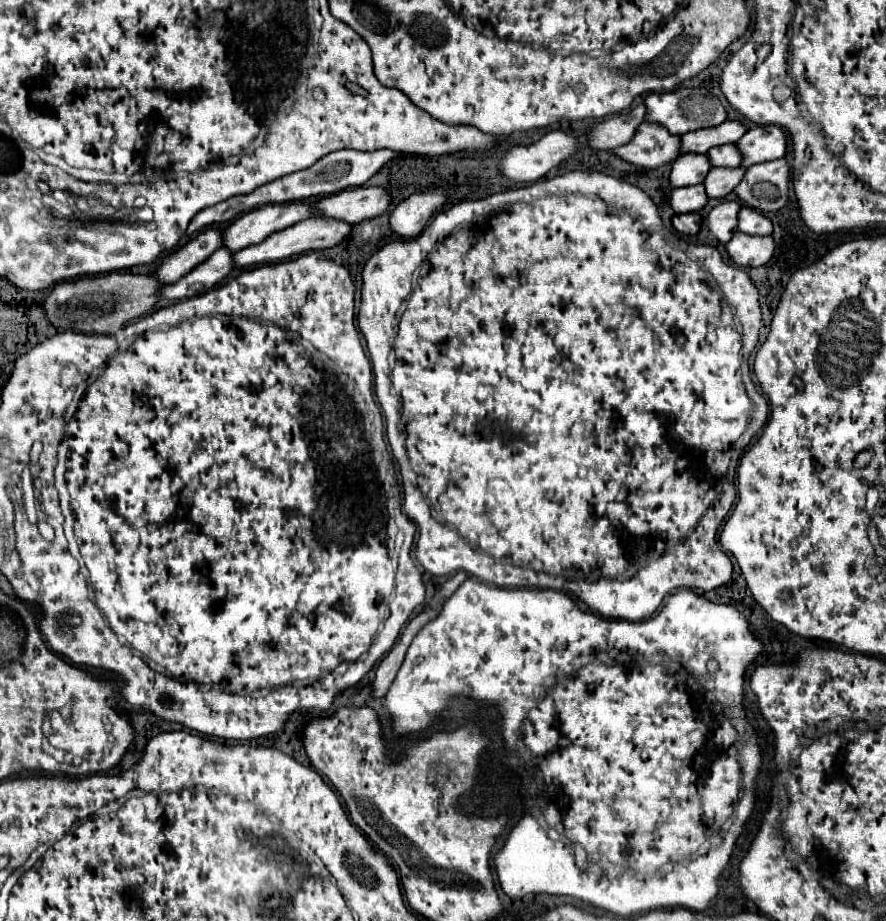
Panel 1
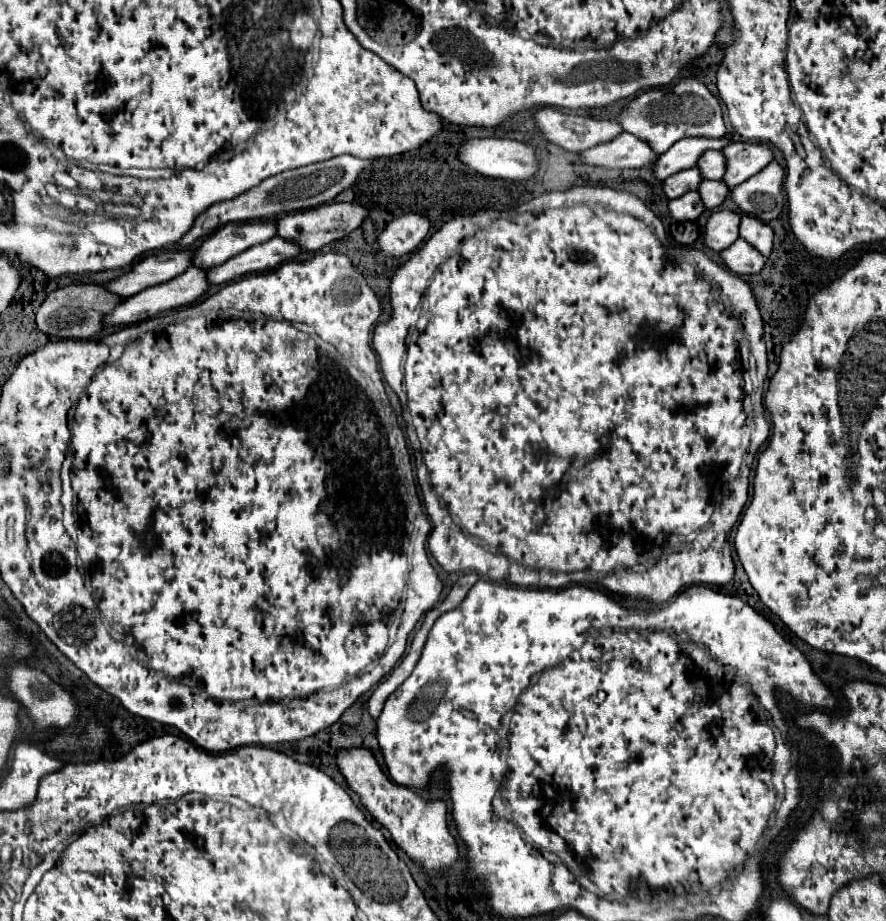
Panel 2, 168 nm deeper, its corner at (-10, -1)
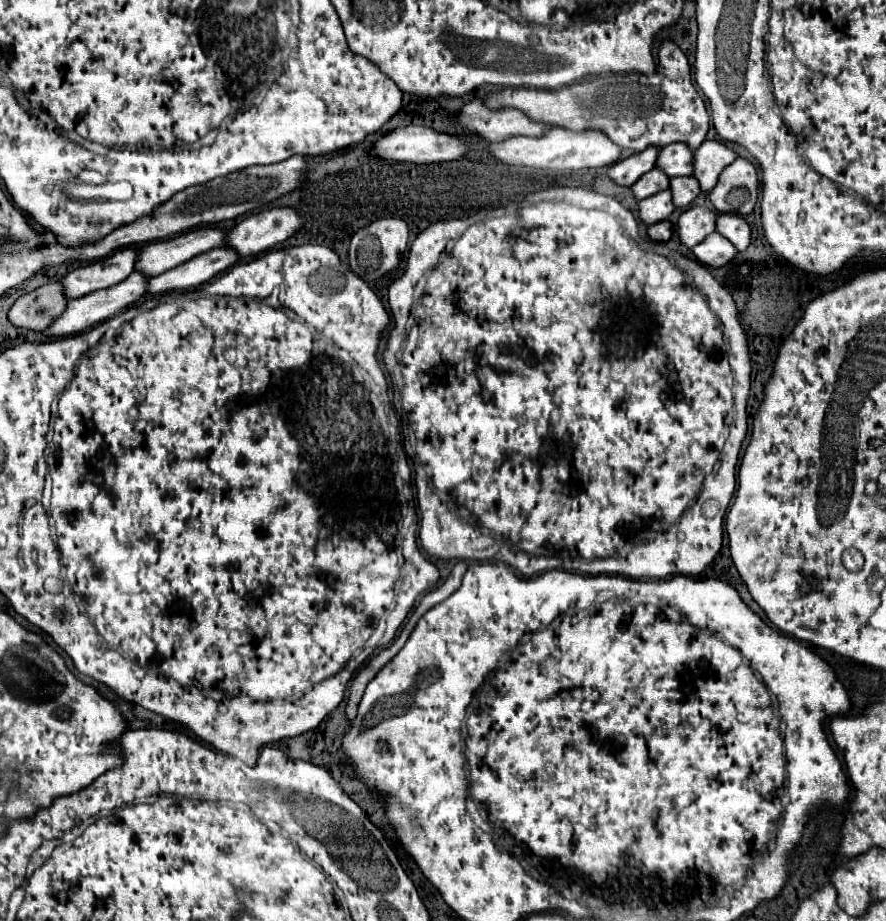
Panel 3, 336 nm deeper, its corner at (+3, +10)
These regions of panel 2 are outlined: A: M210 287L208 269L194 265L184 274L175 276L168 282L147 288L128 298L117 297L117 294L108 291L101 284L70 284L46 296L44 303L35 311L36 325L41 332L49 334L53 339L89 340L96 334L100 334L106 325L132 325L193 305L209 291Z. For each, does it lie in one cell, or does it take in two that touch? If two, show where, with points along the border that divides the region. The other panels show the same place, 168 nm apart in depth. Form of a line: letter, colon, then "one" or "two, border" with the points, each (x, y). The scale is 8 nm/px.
A: two, border (125, 299), (102, 317), (105, 325)

